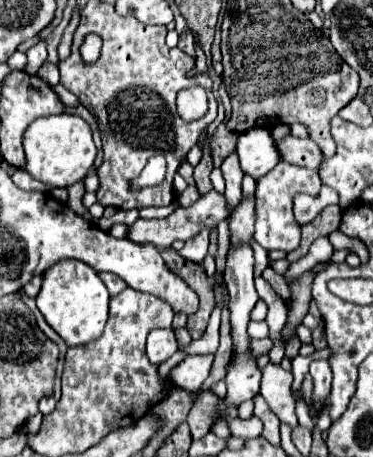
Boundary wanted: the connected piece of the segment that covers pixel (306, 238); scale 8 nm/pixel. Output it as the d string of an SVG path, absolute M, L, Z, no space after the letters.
M336 205L322 209L320 215L318 215L312 223L308 223L308 225L302 227L302 243L300 243L300 247L298 247L296 251L288 253L286 259L288 259L288 261L298 261L302 255L306 255L314 239L324 237L324 235L330 235L332 231L338 229L340 217L342 217L342 215L340 215L340 207L336 207Z

